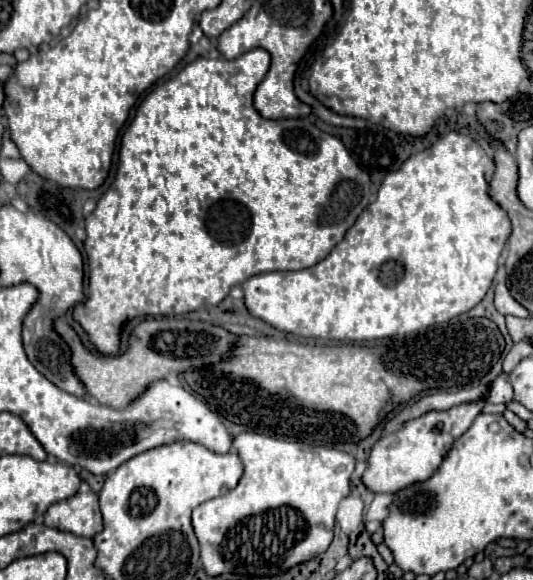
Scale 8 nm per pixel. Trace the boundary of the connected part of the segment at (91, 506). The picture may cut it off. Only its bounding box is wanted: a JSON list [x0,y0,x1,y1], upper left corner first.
[44,492,102,538]

